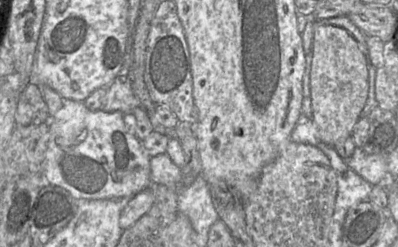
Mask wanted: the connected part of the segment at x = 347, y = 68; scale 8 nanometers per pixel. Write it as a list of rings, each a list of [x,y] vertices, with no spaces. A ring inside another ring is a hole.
[[[314,22],[310,92],[312,120],[321,140],[333,147],[350,137],[368,97],[368,69],[355,40],[340,26]]]

